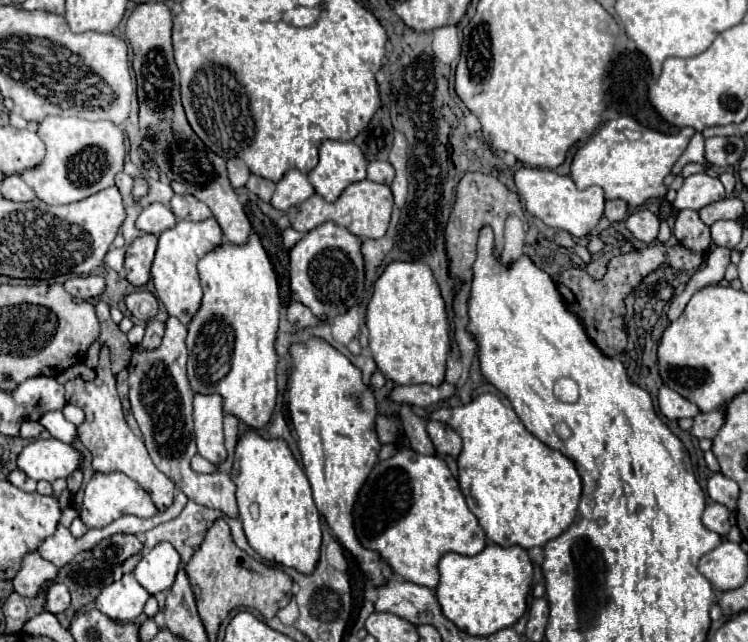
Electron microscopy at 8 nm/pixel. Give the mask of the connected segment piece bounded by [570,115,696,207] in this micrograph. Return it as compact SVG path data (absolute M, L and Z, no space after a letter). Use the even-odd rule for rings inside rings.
M628 115L606 121L606 125L602 125L592 135L592 139L576 151L570 167L570 177L578 189L598 185L604 189L606 199L622 199L630 207L640 207L648 199L666 195L668 187L664 185L664 177L672 171L674 163L684 153L694 133L696 131L692 127L684 127L674 135L666 135L640 125ZM630 131L634 133L632 137L628 135Z

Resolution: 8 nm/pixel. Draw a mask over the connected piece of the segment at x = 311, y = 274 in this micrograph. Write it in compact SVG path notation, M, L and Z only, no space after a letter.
M332 221L308 231L290 251L292 299L304 303L316 317L336 317L354 307L364 293L364 257L360 239Z

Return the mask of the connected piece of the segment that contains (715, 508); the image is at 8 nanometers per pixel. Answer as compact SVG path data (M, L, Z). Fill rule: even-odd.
M710 503L710 505L706 507L704 515L702 515L702 523L704 523L704 527L710 529L710 531L716 531L716 533L720 533L720 535L728 535L728 531L730 531L730 521L728 521L728 517L730 517L730 511L728 511L724 505L720 505L720 503Z

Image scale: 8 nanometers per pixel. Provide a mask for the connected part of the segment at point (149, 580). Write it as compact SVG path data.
M158 543L136 565L134 577L150 595L156 595L172 587L178 567L180 567L178 551L170 543Z

